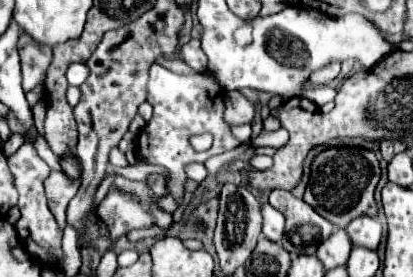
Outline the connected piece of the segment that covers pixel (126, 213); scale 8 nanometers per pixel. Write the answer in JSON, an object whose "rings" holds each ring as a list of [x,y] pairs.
{"rings":[[[110,187],[102,203],[98,205],[98,217],[108,229],[110,241],[120,239],[132,229],[142,229],[152,225],[152,215],[144,209],[132,195]]]}

